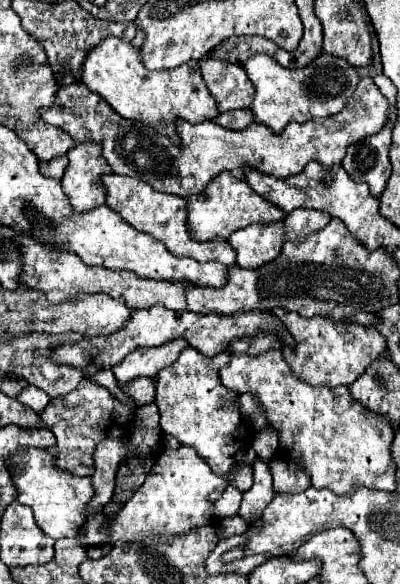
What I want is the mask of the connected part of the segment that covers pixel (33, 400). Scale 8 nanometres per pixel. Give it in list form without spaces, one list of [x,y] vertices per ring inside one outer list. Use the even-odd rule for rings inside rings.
[[[26,386],[26,388],[22,390],[22,394],[18,396],[18,400],[20,400],[22,404],[30,406],[34,412],[38,412],[38,414],[40,414],[40,412],[48,406],[50,396],[48,396],[44,390],[36,388],[36,386]]]

